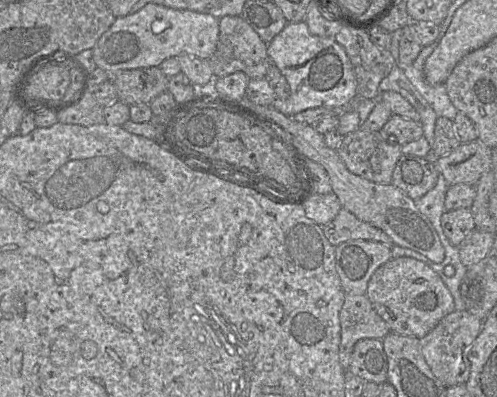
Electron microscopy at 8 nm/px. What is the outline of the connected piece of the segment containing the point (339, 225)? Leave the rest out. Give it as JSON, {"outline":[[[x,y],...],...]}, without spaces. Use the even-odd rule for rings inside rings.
{"outline":[[[341,208],[330,222],[320,226],[322,226],[324,235],[333,246],[355,239],[378,241],[389,246],[394,245],[384,231],[360,220],[345,208]]]}

